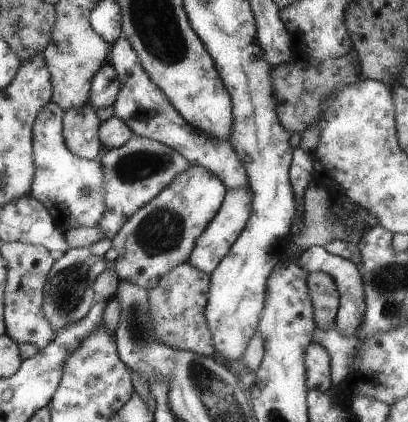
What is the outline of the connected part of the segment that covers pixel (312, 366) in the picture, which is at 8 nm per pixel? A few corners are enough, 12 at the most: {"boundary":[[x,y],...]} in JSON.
{"boundary":[[318,342],[305,351],[307,386],[328,391],[331,357]]}

